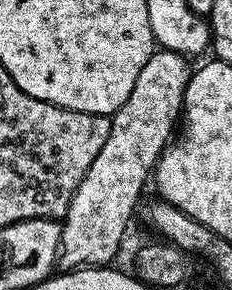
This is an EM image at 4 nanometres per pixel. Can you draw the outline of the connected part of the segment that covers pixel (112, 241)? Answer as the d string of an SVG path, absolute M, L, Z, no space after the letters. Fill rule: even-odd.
M154 51L131 89L131 98L113 113L111 134L103 142L103 150L99 150L95 162L91 162L91 170L83 174L75 194L67 201L61 224L59 264L62 269L99 268L114 263L125 240L125 231L133 220L133 211L137 203L138 208L142 203L141 191L148 180L150 183L157 160L182 119L185 91L194 73L189 64L178 52Z

